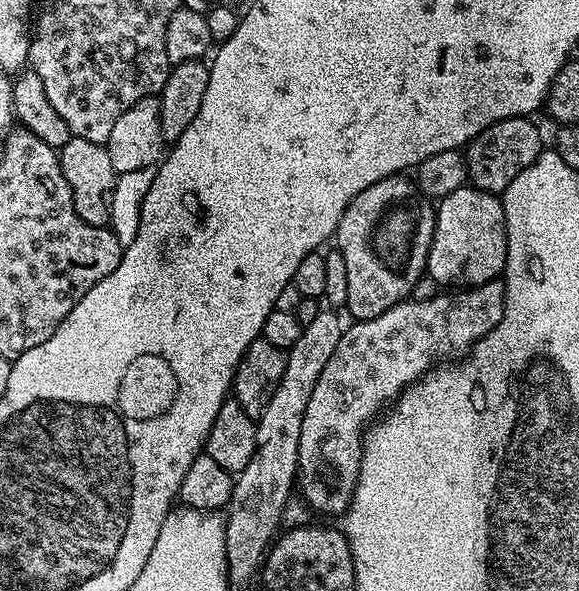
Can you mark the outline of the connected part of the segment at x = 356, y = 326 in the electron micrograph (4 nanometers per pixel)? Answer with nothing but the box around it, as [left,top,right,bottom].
[296,280,506,515]

